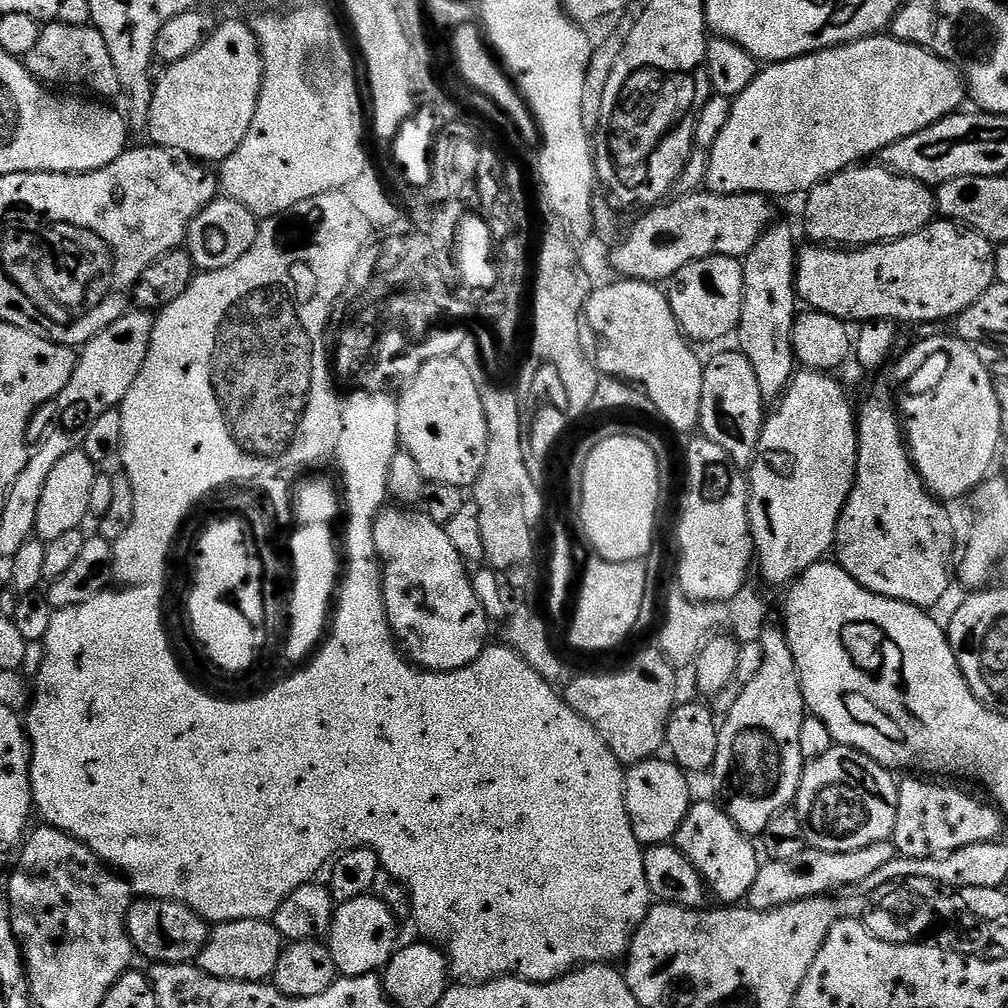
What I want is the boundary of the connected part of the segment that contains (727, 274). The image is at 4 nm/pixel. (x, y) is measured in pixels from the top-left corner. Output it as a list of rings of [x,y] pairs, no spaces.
[[[711,256],[682,266],[666,288],[680,330],[689,341],[720,340],[737,331],[744,301],[744,266],[735,256]]]

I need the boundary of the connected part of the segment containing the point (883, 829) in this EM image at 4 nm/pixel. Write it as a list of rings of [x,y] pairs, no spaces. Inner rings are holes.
[[[844,744],[826,750],[822,758],[807,761],[794,801],[807,847],[827,852],[849,852],[874,842],[891,840],[900,793],[897,777],[892,776],[895,775],[876,764],[874,758]]]

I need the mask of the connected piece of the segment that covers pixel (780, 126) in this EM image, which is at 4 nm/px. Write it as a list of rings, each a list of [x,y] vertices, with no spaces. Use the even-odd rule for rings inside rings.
[[[891,34],[867,36],[864,40],[855,40],[853,44],[824,48],[820,52],[811,52],[809,56],[799,56],[793,60],[784,60],[780,64],[767,65],[763,70],[757,71],[754,82],[750,82],[750,86],[746,86],[746,90],[733,99],[730,122],[726,122],[722,134],[718,134],[718,142],[714,142],[714,146],[708,152],[707,191],[715,192],[718,196],[738,196],[741,192],[751,192],[769,198],[792,196],[795,192],[807,194],[823,180],[828,180],[831,176],[837,176],[839,172],[867,161],[864,160],[867,156],[875,157],[886,146],[910,138],[948,116],[955,116],[965,107],[964,100],[966,104],[964,77],[953,65],[943,60],[941,56],[935,56],[933,52],[927,52],[925,48],[920,48],[916,44],[907,44],[906,41],[898,40]]]

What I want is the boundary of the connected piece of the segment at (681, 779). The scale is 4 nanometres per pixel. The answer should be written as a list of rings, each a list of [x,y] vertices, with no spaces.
[[[656,762],[634,764],[627,769],[624,777],[624,797],[634,838],[638,838],[641,846],[669,843],[682,826],[688,809],[694,803],[692,788],[688,785],[689,777],[683,771],[671,771],[660,772]]]

